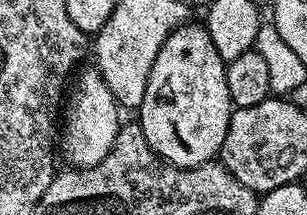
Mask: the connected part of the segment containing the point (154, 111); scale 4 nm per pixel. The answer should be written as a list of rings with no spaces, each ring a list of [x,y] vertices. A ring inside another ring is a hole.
[[[185,24],[169,34],[158,56],[154,56],[150,80],[146,84],[146,96],[138,107],[138,121],[146,136],[146,144],[150,144],[161,160],[169,166],[175,166],[177,170],[201,166],[203,162],[211,162],[219,155],[234,109],[230,88],[226,84],[225,62],[222,56],[218,56],[218,48],[214,48],[214,40],[210,40],[208,29],[202,24],[192,25]]]

